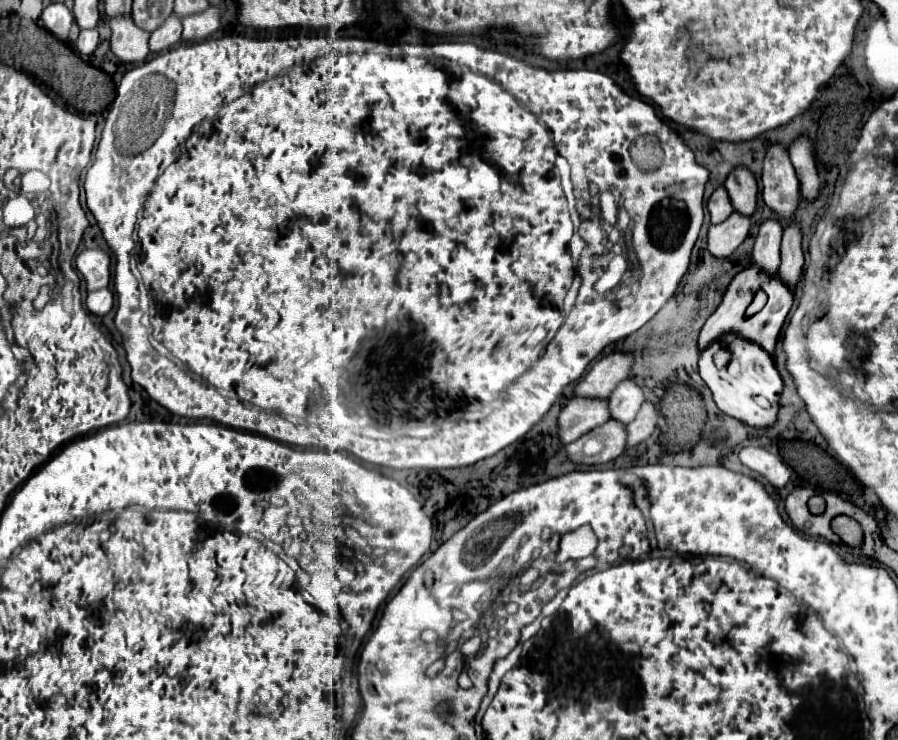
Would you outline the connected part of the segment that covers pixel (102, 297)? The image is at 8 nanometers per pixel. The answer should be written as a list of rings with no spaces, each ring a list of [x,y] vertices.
[[[101,288],[101,290],[95,290],[95,292],[89,292],[87,294],[87,300],[85,300],[85,308],[95,314],[95,316],[105,316],[113,306],[113,294],[107,290],[107,288]]]

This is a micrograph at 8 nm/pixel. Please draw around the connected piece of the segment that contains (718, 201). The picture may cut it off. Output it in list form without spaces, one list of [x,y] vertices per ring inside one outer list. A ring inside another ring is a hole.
[[[719,186],[713,192],[713,196],[709,198],[707,210],[709,210],[709,216],[711,216],[711,224],[719,224],[719,222],[723,222],[731,216],[731,212],[733,212],[731,200],[727,200],[727,192],[725,192],[723,186]]]

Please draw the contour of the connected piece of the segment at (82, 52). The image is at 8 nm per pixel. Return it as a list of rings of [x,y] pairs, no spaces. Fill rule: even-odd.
[[[81,30],[77,42],[75,42],[75,52],[79,56],[91,56],[99,44],[99,32],[97,30]]]

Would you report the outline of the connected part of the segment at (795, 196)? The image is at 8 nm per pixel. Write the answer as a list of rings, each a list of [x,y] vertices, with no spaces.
[[[773,144],[765,156],[763,168],[763,202],[771,208],[779,218],[793,218],[799,206],[799,180],[795,176],[795,168],[789,160],[789,154],[783,146]]]

